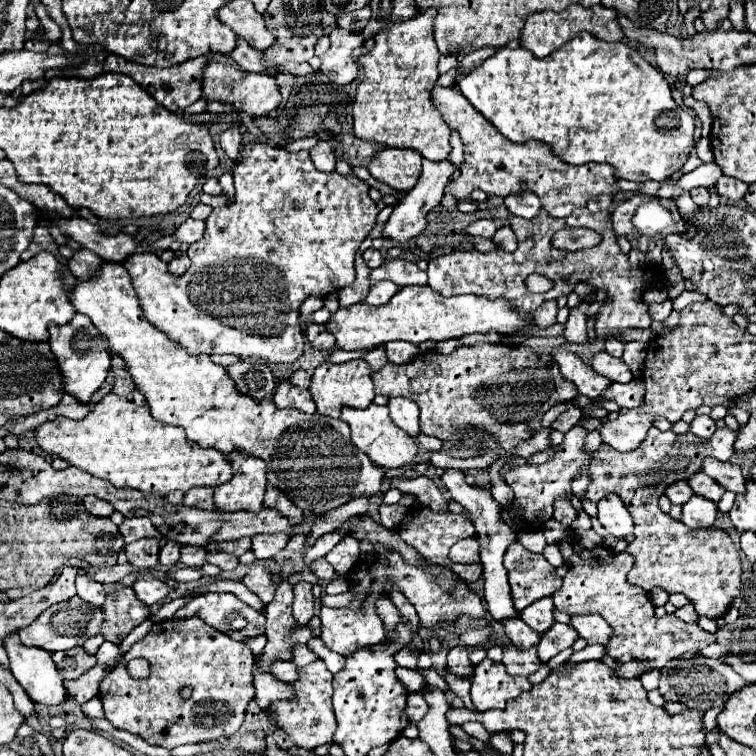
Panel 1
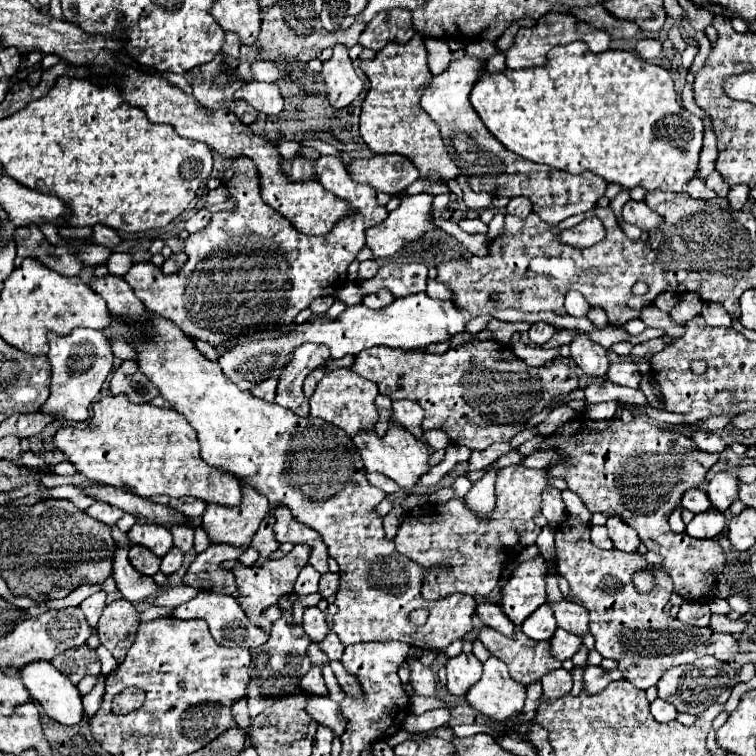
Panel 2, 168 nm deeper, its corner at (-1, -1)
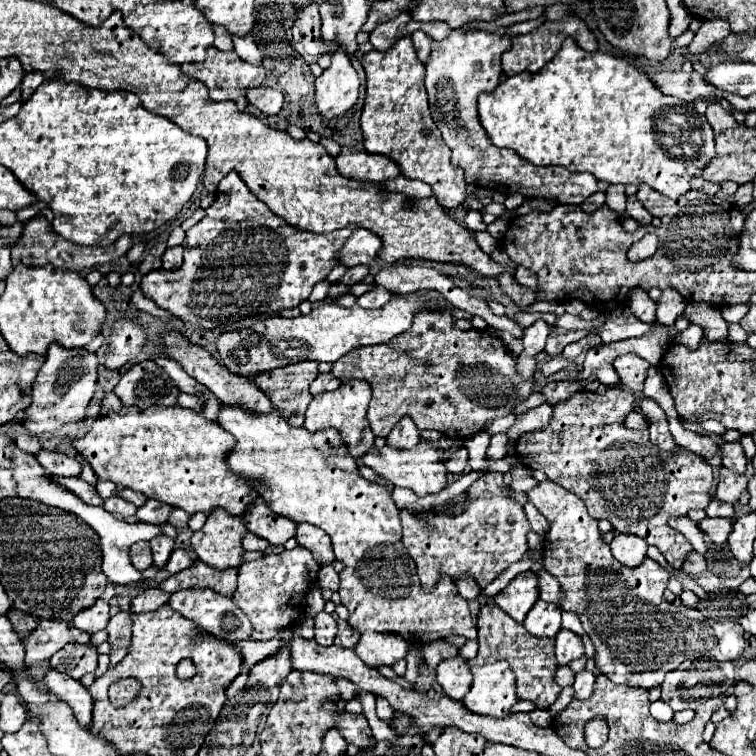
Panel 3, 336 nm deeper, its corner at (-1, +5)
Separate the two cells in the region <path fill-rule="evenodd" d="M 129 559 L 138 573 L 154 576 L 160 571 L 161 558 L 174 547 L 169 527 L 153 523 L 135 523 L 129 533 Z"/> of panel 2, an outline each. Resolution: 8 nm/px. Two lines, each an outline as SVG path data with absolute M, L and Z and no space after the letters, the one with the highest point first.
M137 522L131 527L127 536L131 545L144 546L160 559L174 547L169 527L158 524Z
M131 545L129 559L135 570L138 570L138 573L152 577L160 571L160 557L155 556L152 551L147 550L144 546Z

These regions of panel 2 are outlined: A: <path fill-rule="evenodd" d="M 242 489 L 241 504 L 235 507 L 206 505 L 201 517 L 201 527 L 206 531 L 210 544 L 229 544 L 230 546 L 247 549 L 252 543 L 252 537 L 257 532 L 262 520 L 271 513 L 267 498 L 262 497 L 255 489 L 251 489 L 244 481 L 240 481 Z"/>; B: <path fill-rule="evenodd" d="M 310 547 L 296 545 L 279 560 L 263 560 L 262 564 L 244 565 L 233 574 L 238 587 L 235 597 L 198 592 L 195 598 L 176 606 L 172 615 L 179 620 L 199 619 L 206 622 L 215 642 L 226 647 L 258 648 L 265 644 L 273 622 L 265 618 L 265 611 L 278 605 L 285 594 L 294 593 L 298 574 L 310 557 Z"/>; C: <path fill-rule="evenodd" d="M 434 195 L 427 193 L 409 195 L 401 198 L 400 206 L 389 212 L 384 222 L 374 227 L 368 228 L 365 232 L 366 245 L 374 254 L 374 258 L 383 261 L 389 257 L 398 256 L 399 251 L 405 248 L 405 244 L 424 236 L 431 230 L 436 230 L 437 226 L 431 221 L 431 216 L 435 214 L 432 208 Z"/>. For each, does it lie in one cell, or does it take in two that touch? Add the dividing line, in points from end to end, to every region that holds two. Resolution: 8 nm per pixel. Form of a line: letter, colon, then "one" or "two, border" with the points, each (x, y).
A: one
B: two, border (235, 596), (235, 600), (249, 621), (267, 634)
C: one

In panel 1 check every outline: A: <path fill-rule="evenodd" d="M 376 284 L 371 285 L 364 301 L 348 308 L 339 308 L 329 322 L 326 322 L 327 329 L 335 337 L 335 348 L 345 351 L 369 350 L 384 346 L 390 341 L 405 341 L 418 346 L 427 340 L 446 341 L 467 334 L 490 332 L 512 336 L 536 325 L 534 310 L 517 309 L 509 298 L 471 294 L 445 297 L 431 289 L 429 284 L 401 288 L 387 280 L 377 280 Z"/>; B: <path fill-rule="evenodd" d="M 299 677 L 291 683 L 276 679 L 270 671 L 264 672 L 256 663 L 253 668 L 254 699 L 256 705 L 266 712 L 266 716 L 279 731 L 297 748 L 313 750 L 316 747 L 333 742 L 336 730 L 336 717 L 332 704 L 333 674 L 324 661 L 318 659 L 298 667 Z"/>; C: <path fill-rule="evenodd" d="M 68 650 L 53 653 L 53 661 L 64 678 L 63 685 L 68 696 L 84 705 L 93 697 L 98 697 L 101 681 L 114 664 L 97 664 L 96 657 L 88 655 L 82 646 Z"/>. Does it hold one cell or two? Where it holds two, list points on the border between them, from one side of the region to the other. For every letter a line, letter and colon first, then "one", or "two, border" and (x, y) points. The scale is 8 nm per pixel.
A: two, border (399, 288), (383, 304), (373, 305), (363, 302)
B: two, border (289, 684), (293, 695), (274, 700), (265, 710)
C: two, border (96, 664), (79, 676), (64, 680)

